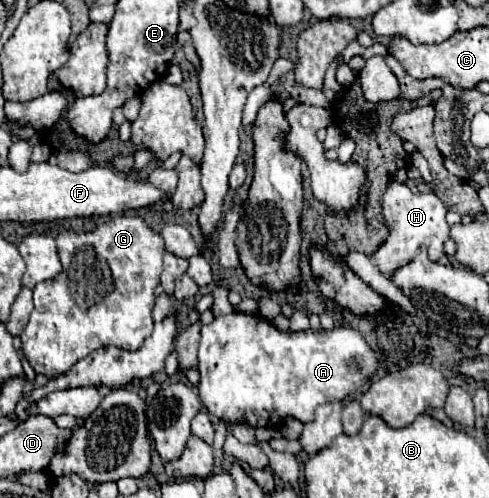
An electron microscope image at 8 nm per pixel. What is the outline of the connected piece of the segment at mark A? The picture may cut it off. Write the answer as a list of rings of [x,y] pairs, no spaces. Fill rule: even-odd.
[[[233,311],[215,317],[213,323],[203,325],[199,345],[199,397],[207,411],[225,423],[247,423],[251,427],[279,429],[289,417],[309,423],[315,407],[329,401],[343,401],[355,393],[379,369],[379,357],[367,345],[365,337],[353,327],[333,327],[331,331],[281,331],[261,315],[247,315]]]

